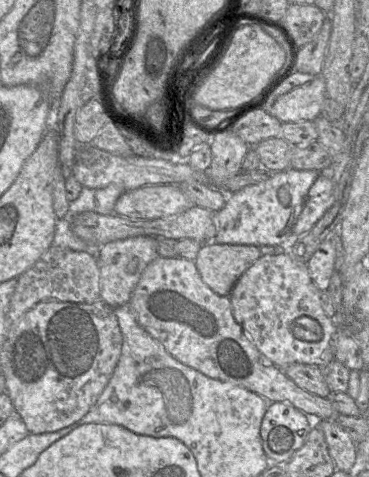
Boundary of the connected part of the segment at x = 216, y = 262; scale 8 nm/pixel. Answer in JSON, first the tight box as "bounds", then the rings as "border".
{"bounds":[194,243,261,296],"border":[[[203,243],[194,260],[204,283],[220,296],[230,293],[240,276],[255,262],[261,248],[255,245]]]}

